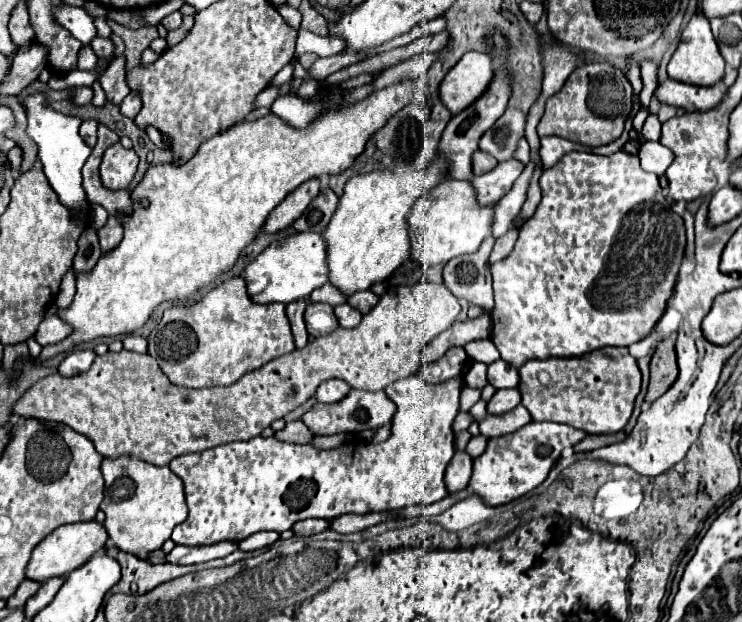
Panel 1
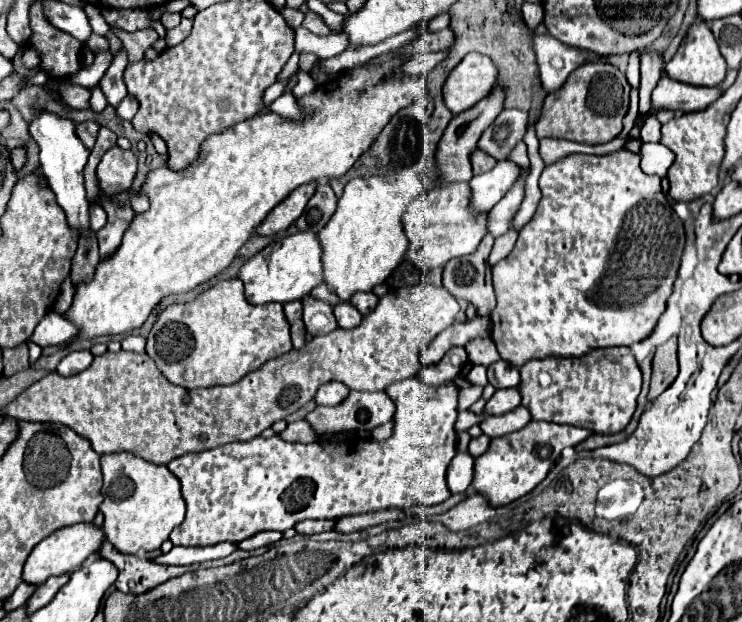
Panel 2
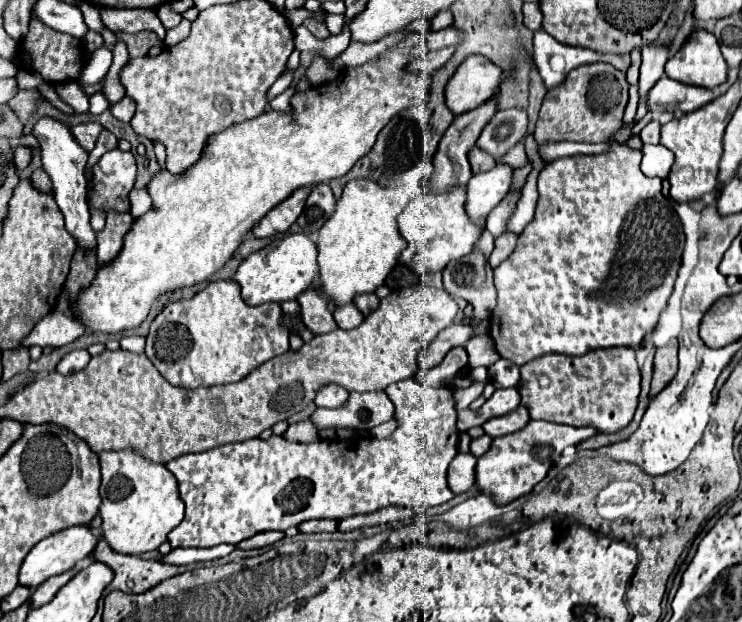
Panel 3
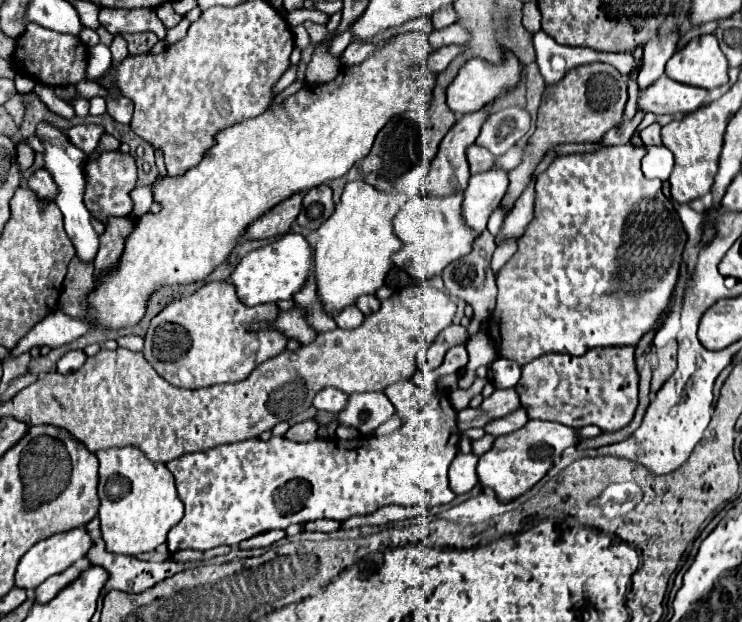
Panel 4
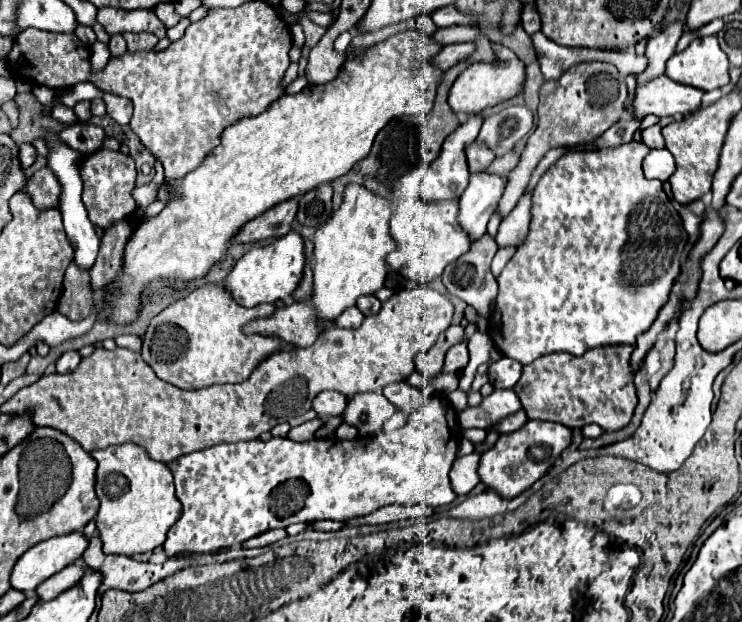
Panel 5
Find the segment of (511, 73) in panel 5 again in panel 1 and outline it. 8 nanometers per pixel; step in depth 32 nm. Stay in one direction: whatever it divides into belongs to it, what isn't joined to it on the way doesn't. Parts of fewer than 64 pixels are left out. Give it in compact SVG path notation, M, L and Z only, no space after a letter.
M466 52L440 82L440 102L458 114L480 96L492 80L494 68L488 54Z

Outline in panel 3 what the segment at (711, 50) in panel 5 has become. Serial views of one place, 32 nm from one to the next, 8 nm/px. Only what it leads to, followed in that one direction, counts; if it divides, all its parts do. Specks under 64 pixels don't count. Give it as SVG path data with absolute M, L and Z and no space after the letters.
M706 28L692 30L680 50L666 62L666 74L672 80L702 88L716 88L726 82L726 70L718 40Z

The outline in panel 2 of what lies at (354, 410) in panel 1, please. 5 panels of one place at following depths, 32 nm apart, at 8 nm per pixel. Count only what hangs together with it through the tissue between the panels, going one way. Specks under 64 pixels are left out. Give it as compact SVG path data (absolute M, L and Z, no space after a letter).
M352 390L346 400L342 400L338 406L316 406L308 416L304 418L316 434L338 434L338 432L364 432L374 430L376 426L382 426L390 422L394 416L394 404L388 398L386 392L356 392Z

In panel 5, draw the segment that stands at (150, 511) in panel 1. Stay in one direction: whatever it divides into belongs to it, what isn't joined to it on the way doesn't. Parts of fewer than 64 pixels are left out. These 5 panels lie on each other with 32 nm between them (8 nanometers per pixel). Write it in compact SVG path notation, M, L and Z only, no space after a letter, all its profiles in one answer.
M136 444L108 446L104 450L94 450L92 456L98 460L96 494L100 510L96 524L104 542L104 552L134 556L152 552L156 546L164 544L168 528L180 518L180 500L176 500L174 478L168 466L150 460L144 448Z

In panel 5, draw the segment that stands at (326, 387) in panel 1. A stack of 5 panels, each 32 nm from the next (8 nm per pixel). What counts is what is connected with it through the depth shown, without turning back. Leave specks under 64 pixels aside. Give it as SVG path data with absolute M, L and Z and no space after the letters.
M324 390L320 392L314 402L312 408L318 412L318 418L328 418L328 416L340 416L346 408L346 396L340 392L332 392L332 390Z

